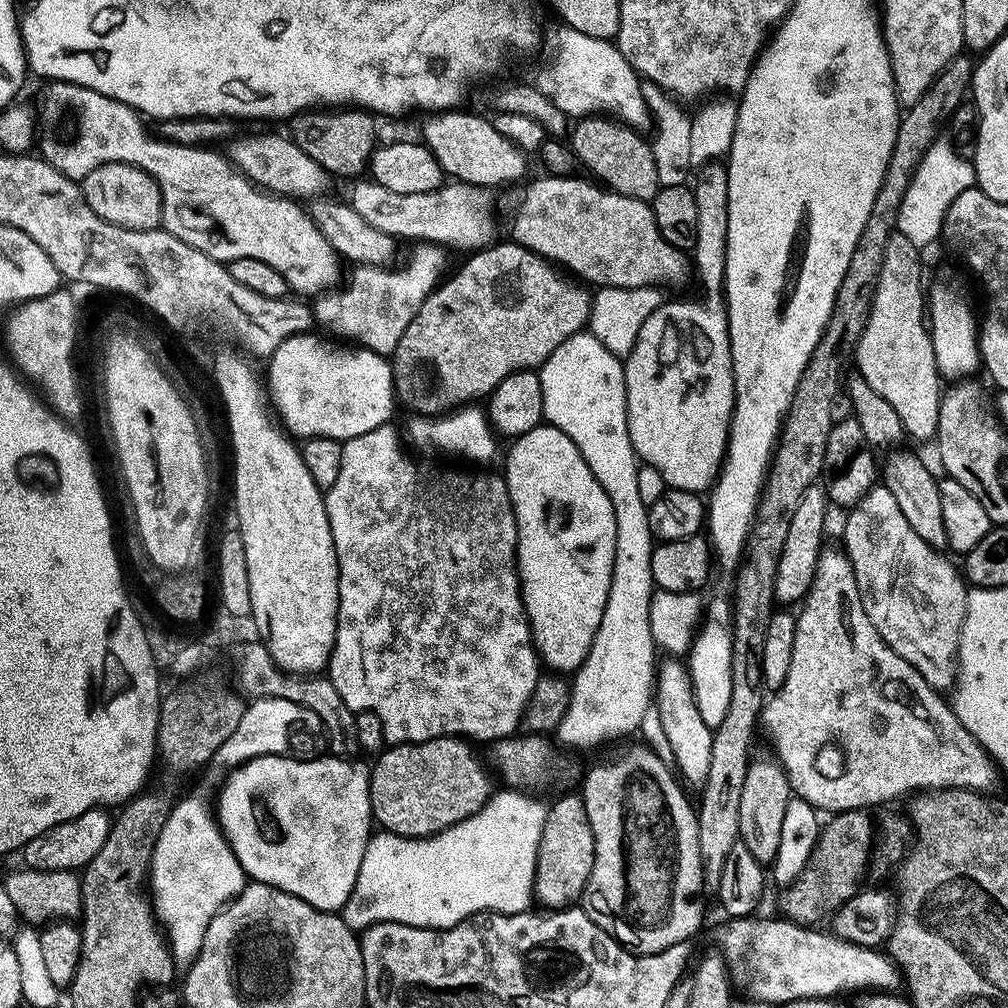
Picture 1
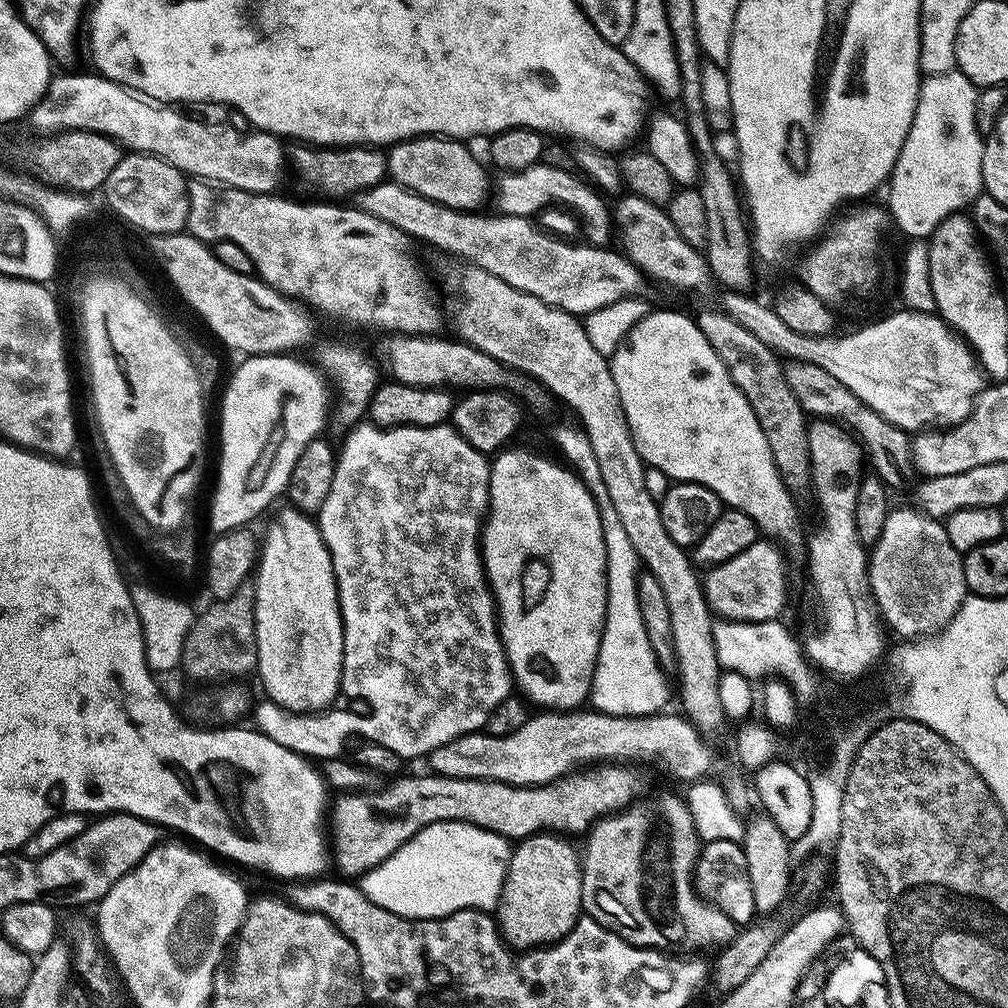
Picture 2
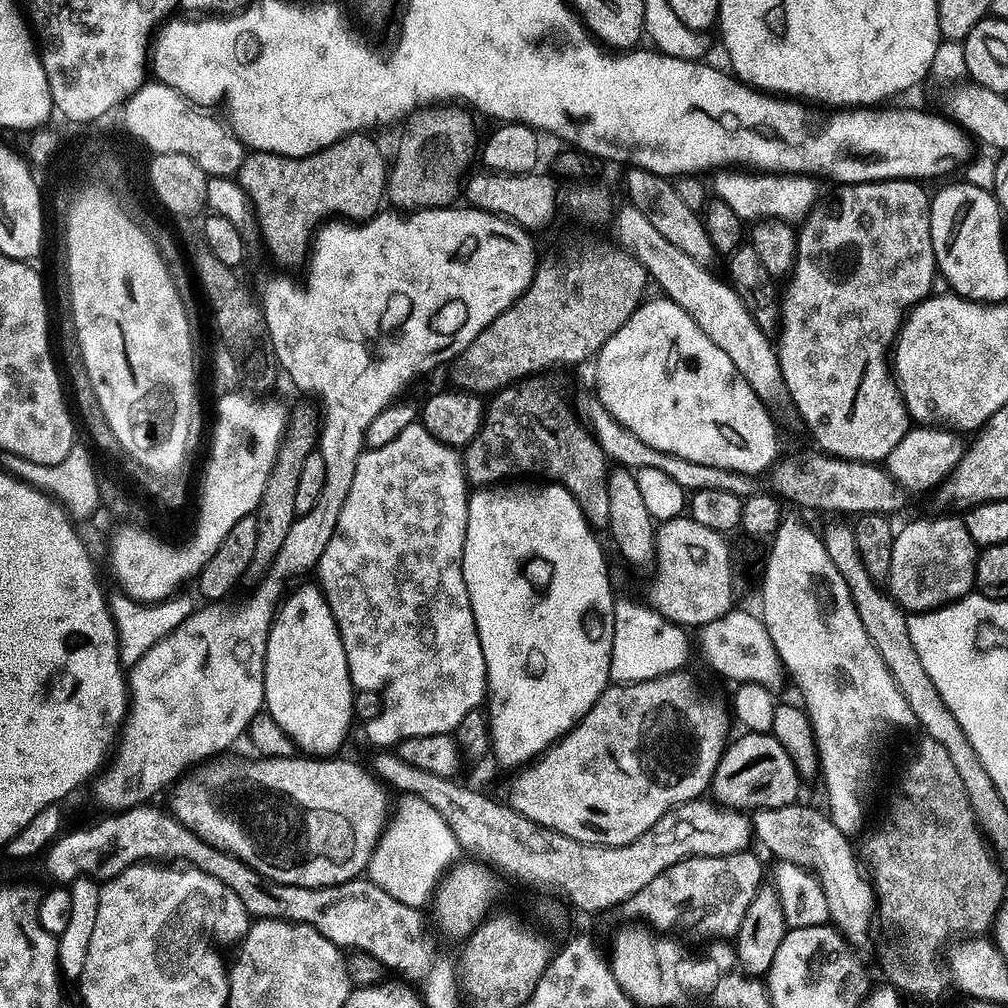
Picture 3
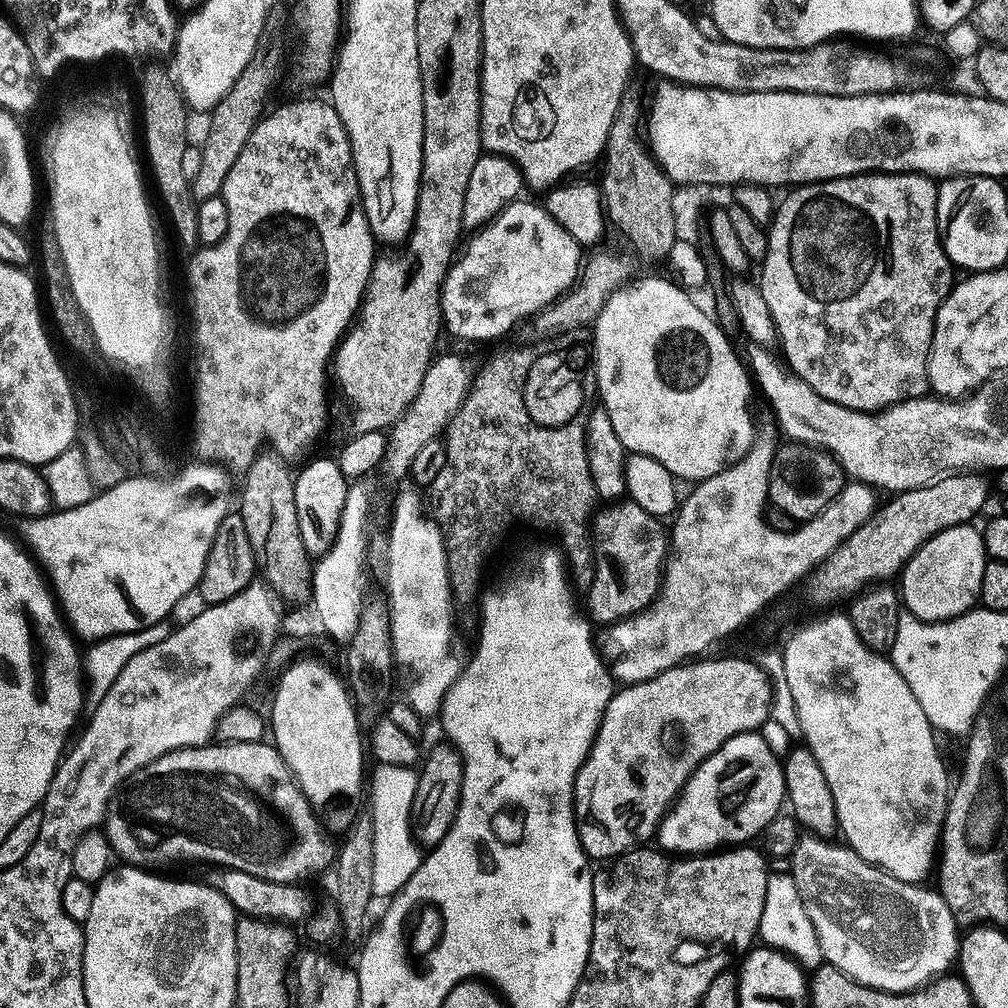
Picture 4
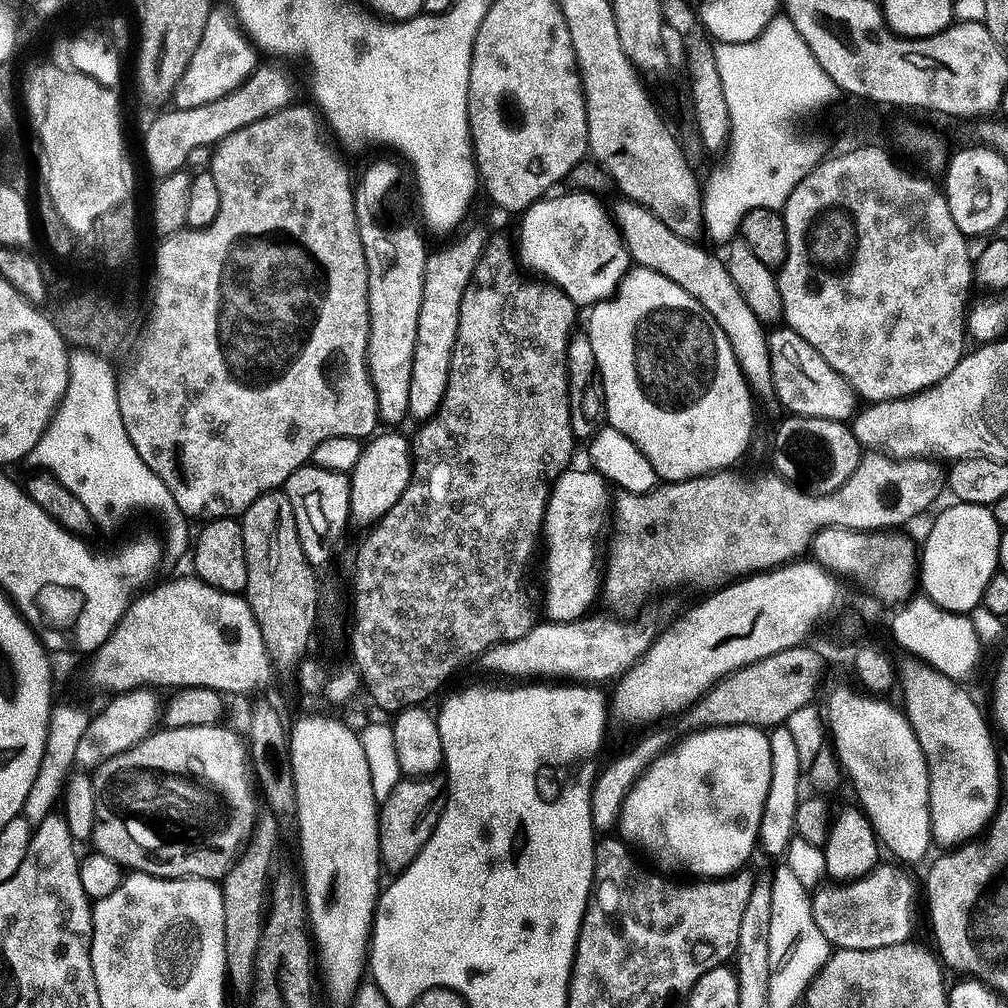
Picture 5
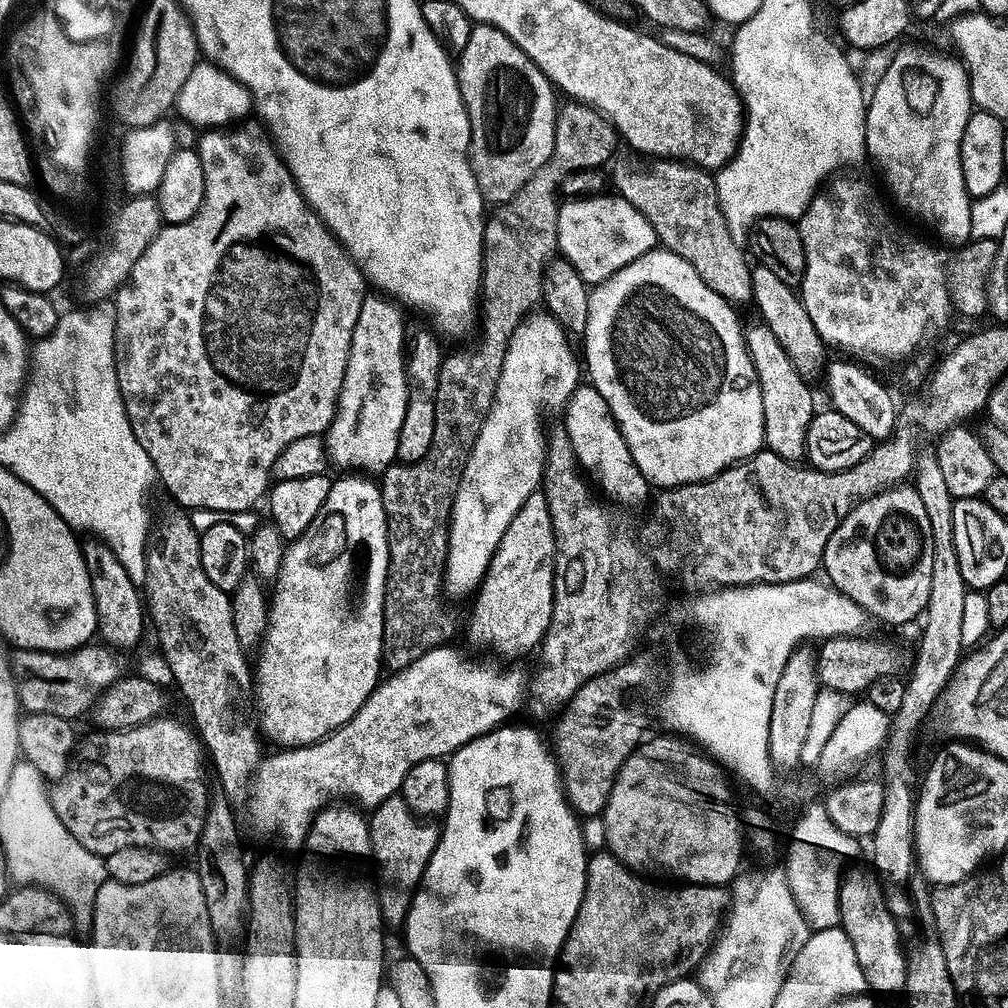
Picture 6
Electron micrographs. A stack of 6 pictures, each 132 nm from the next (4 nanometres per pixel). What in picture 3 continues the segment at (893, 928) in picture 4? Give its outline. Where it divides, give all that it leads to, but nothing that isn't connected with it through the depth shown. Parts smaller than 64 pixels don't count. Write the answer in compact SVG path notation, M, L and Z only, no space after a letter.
M801 804L783 811L759 809L752 816L755 839L772 851L777 861L799 863L812 869L825 881L850 872L859 873L860 866L851 846L851 839L836 828L832 820L819 809Z

